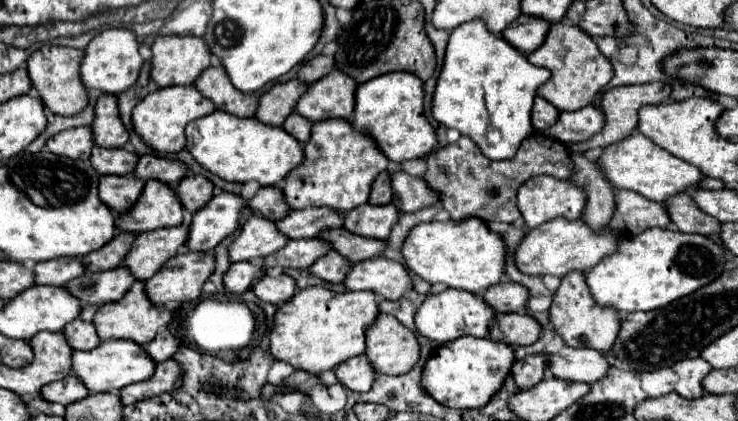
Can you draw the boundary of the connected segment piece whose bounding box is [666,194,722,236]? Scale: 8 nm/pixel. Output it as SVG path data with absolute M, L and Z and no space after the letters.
M690 194L674 196L670 204L666 204L668 214L672 222L678 226L680 232L694 232L694 234L704 234L704 236L718 236L720 234L720 222L696 208L696 202L692 200Z

